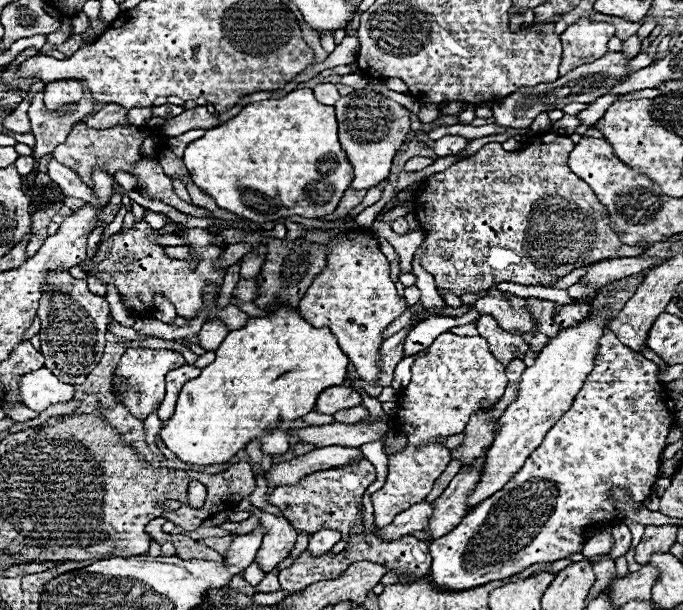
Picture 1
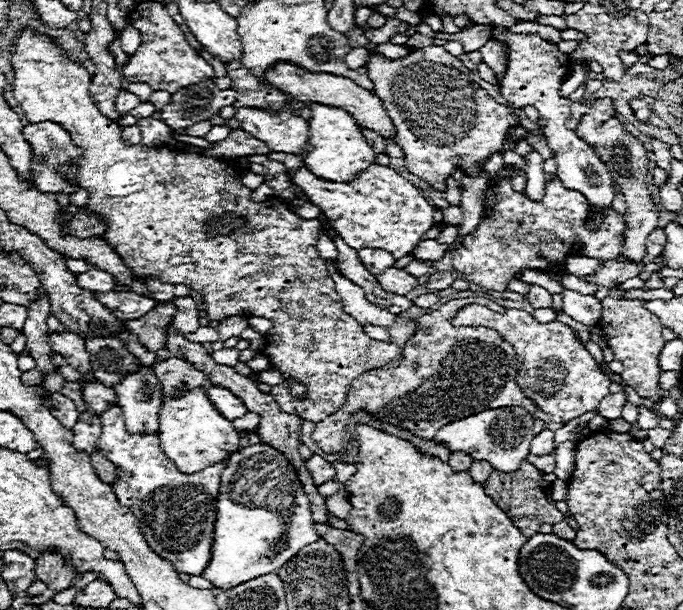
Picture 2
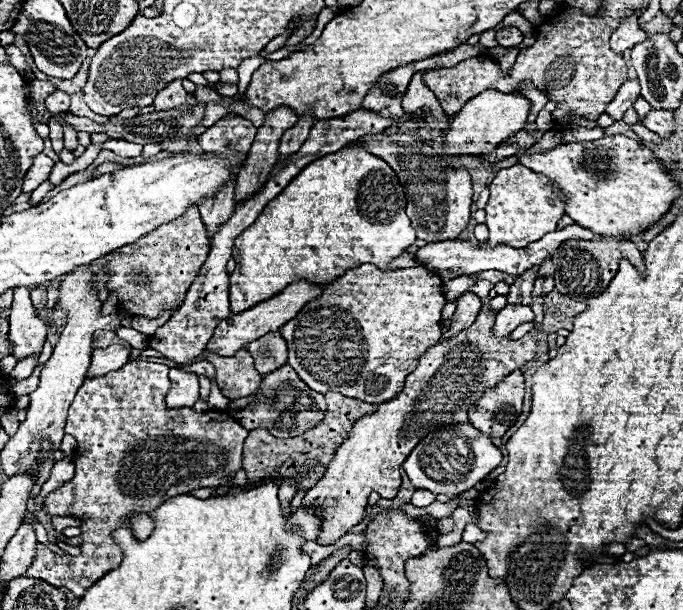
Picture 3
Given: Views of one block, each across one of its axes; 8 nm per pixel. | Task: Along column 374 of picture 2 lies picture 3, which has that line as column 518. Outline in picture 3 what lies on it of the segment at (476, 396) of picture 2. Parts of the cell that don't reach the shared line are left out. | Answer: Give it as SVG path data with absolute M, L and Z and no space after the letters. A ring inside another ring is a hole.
M514 370L512 374L508 374L508 378L502 378L492 390L486 390L476 406L468 410L470 424L482 434L490 436L496 446L500 446L504 432L518 420L522 412L522 400L524 378L520 370Z

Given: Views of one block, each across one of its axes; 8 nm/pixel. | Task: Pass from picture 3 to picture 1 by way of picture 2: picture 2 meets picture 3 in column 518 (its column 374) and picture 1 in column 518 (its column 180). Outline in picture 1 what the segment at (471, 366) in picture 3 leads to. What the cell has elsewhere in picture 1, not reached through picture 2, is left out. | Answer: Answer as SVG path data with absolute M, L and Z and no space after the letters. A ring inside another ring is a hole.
M544 134L528 148L506 152L502 144L484 144L474 156L460 160L444 172L432 174L414 202L414 212L426 232L422 244L422 268L436 278L438 292L456 296L488 290L498 282L522 286L554 286L574 268L616 256L622 242L610 228L604 204L598 202L592 188L576 178L566 166L574 142L568 136Z

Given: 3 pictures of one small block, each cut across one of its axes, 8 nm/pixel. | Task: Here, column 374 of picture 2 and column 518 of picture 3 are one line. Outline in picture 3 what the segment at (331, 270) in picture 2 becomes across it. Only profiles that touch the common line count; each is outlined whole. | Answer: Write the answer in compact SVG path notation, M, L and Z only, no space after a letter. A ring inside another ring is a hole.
M506 306L496 314L496 322L492 326L494 336L508 336L520 322L534 320L534 312L530 306Z

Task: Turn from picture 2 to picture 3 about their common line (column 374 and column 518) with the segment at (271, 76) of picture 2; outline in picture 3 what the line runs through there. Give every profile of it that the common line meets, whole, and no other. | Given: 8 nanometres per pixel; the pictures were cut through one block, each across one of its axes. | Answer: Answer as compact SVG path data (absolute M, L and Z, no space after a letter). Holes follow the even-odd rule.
M484 90L476 98L468 100L464 108L450 120L450 128L444 136L442 154L446 156L486 156L492 154L502 142L520 132L526 124L530 102L520 94L504 94L496 90Z

